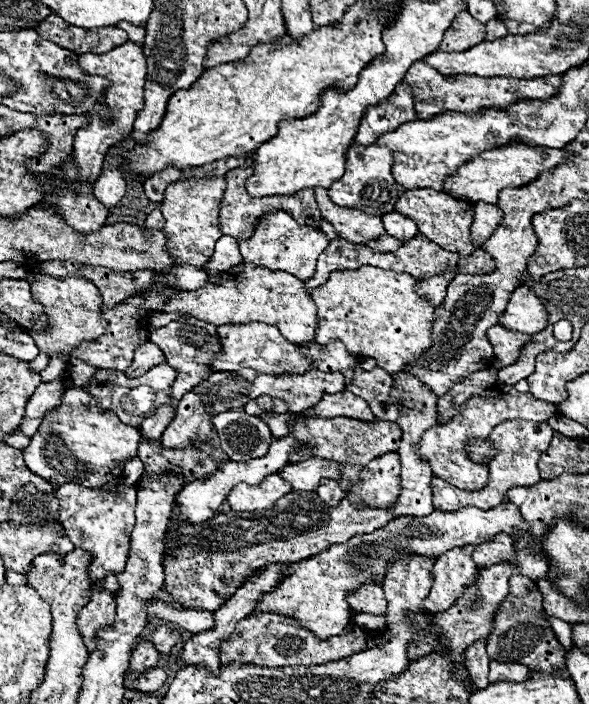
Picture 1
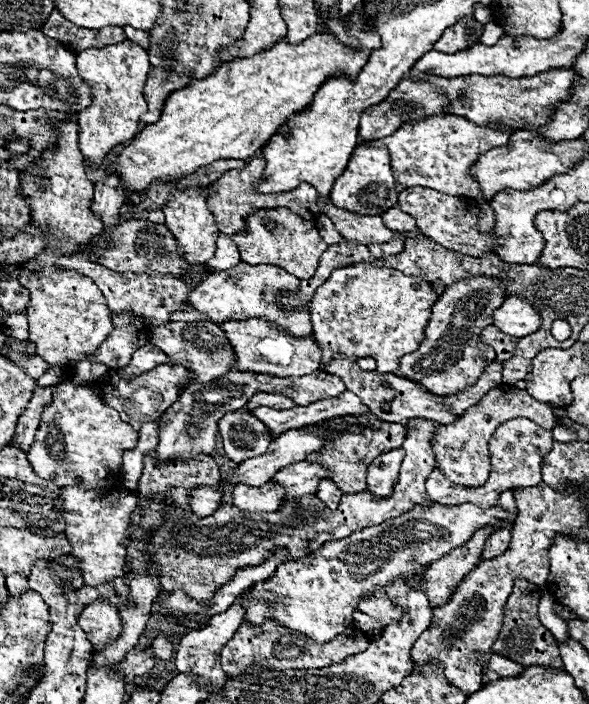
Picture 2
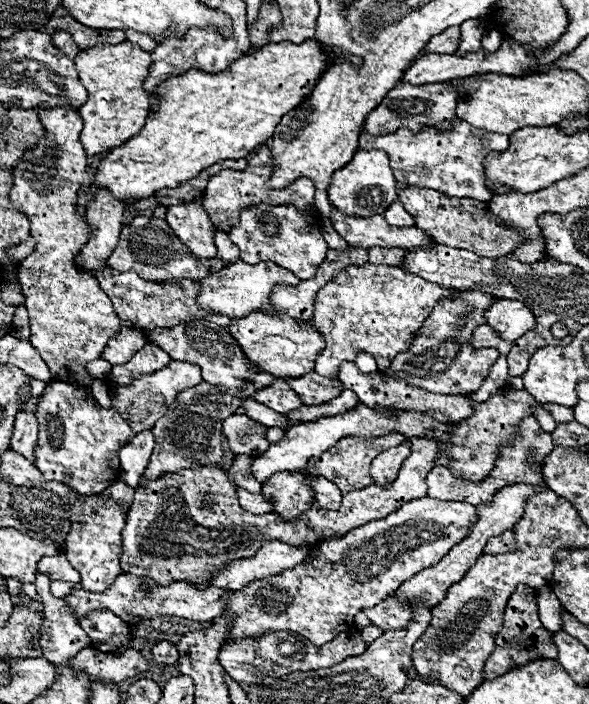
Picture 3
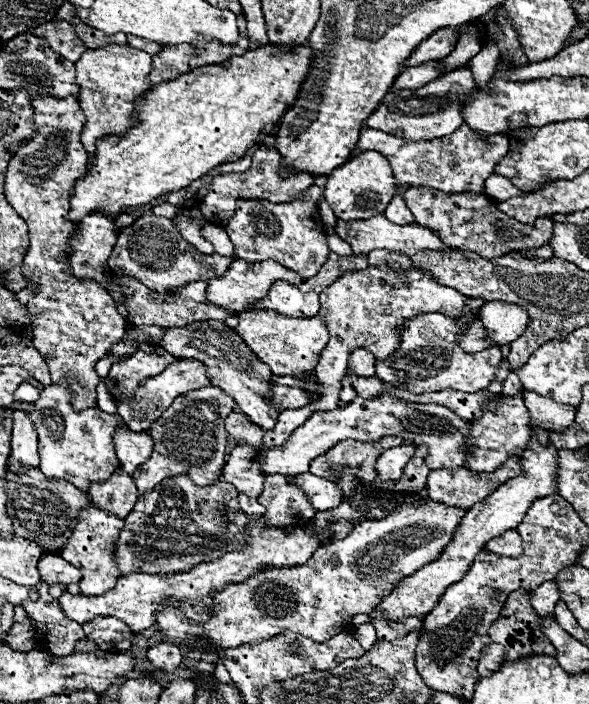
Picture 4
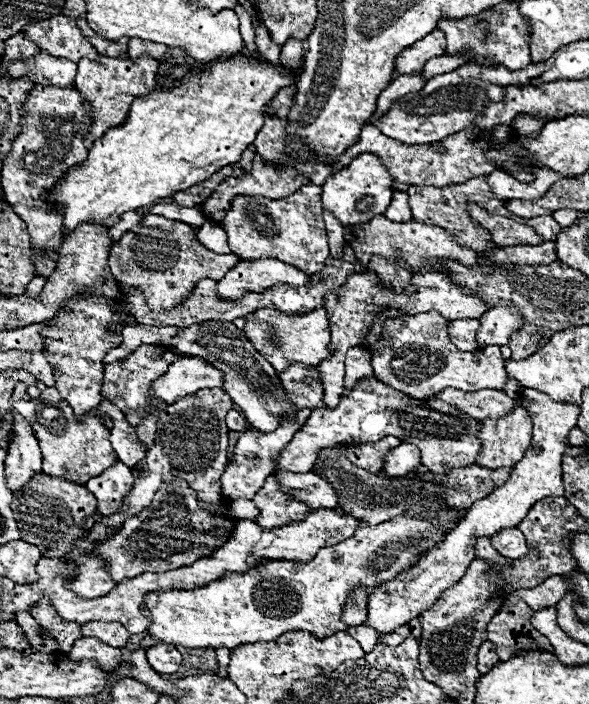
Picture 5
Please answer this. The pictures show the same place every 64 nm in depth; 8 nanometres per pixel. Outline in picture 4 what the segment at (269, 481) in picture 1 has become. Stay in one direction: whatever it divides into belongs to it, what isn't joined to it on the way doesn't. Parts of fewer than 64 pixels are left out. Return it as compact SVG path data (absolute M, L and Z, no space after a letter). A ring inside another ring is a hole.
M240 494L240 496L238 496L238 502L240 502L240 510L242 510L244 514L248 514L248 516L262 516L262 514L266 512L264 506L258 504L256 498L248 498L248 496Z

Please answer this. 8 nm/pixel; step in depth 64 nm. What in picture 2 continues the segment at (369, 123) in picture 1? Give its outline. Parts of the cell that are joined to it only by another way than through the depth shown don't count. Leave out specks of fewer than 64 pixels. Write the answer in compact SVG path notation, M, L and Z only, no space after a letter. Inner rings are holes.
M408 78L400 80L400 84L388 94L388 98L382 104L376 104L368 108L360 118L360 138L362 140L376 140L382 136L390 136L406 122L418 122L426 120L430 116L444 116L448 108L448 96L440 94L434 86L426 82L412 82Z

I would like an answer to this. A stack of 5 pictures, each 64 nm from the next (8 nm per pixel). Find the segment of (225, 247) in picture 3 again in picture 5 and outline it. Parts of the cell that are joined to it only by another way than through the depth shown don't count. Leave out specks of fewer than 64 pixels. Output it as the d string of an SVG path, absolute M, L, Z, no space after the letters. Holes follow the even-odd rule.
M208 222L208 224L200 226L198 232L196 232L196 236L198 236L198 240L200 240L208 250L212 250L212 252L216 252L216 254L228 254L228 252L230 252L228 240L226 240L226 232L222 232L222 228L216 226L216 224L210 224L210 222Z

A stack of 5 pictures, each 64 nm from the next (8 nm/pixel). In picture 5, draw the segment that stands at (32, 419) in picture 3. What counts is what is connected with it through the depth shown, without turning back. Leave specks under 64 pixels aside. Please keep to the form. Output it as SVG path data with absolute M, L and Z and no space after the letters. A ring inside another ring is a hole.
M14 412L14 432L16 440L10 444L4 464L6 484L12 492L24 488L36 474L42 474L42 456L32 426L18 412Z

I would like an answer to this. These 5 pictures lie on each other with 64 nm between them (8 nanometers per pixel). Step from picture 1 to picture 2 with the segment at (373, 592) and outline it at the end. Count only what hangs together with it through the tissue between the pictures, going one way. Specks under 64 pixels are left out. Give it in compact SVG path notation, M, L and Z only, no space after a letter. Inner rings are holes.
M376 590L370 600L358 602L358 610L368 614L368 616L372 616L378 622L382 622L384 626L398 622L400 616L402 616L400 608L394 608L392 604L388 604L388 596L382 590Z

